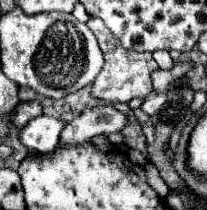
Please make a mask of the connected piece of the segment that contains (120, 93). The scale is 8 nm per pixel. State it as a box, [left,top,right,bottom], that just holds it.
[87,17,157,103]

